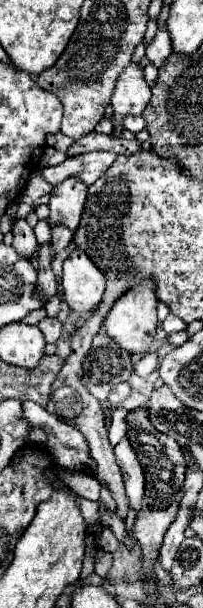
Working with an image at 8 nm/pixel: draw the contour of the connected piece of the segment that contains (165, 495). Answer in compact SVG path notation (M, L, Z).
M136 408L128 416L128 440L132 442L132 448L138 454L138 460L144 468L146 476L146 492L142 498L142 510L136 514L132 532L134 538L142 544L142 554L144 554L144 568L152 568L154 558L158 558L158 550L162 546L162 538L168 530L168 526L174 522L178 514L180 500L184 496L184 470L186 470L186 460L180 452L180 446L174 438L160 434L150 426L148 412L146 408Z

